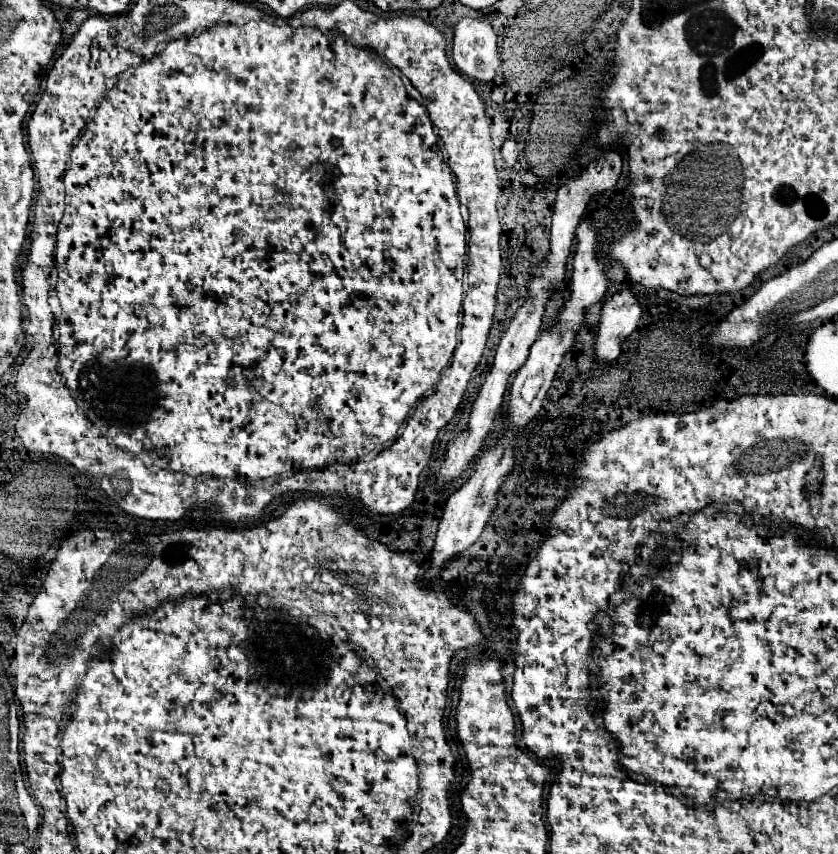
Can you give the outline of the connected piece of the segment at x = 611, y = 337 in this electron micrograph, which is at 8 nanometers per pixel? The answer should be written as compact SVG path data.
M624 289L604 301L594 337L596 363L612 363L620 355L622 341L636 329L640 313L642 309L630 289Z

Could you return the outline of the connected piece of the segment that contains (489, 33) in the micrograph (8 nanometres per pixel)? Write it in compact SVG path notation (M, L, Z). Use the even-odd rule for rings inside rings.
M460 19L454 27L452 59L472 79L492 81L500 67L500 39L484 19Z

